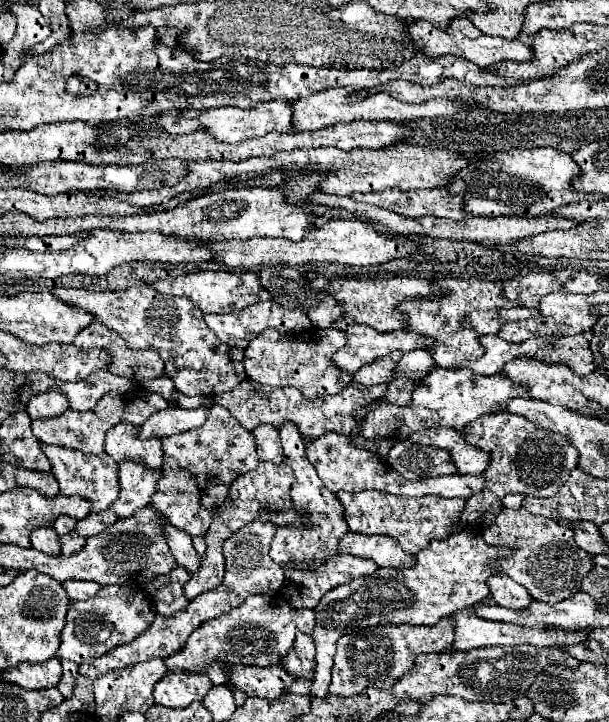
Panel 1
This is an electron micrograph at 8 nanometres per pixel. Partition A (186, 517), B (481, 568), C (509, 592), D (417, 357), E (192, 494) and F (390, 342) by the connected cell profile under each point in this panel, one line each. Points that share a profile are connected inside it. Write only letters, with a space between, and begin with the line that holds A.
A E
B
C
D
F

